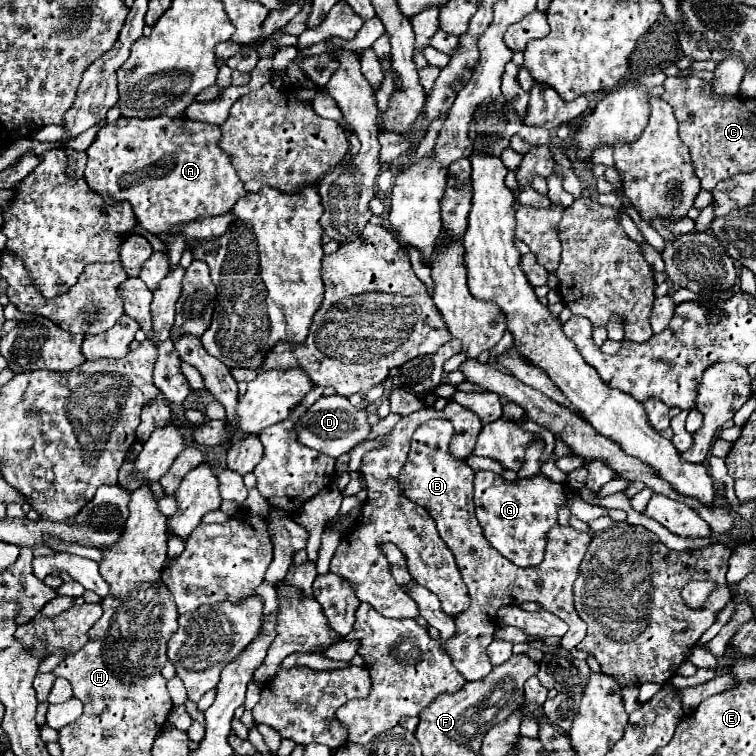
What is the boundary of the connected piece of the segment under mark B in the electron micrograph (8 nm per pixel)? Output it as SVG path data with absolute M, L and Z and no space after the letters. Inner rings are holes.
M433 419L417 427L407 465L399 473L399 489L414 503L425 507L436 521L441 539L453 552L457 566L471 595L471 605L461 615L455 617L455 639L447 643L445 651L453 659L453 665L467 681L483 679L493 667L485 653L487 645L493 641L495 633L495 613L503 605L519 603L539 603L545 611L557 615L569 625L569 631L563 635L563 649L571 651L585 637L585 623L573 609L573 583L579 575L579 565L591 543L589 533L575 531L573 527L555 525L547 533L547 551L541 565L535 567L517 567L511 561L503 559L489 541L483 537L483 531L475 519L473 503L473 469L461 459L449 455L449 441L453 437L453 425L447 419Z

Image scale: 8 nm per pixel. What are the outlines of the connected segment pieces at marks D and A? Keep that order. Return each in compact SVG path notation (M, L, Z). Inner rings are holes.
M333 395L333 397L321 397L319 401L315 401L305 411L303 419L299 419L299 423L295 423L295 431L297 431L299 443L303 443L305 447L321 451L323 455L329 455L329 457L339 457L343 453L351 451L355 445L359 445L367 437L365 421L367 421L367 415L363 411L357 411L355 407L351 407L349 399Z
M119 117L115 123L105 125L91 147L87 149L87 167L85 167L85 181L87 185L107 197L109 205L119 205L127 201L139 221L139 225L157 235L169 247L167 257L171 267L179 263L181 253L185 249L185 241L181 237L169 237L169 229L181 223L189 223L197 217L211 217L211 215L225 215L233 209L237 199L241 199L247 191L243 181L239 179L237 171L231 165L231 159L219 147L221 129L211 123L191 121L187 117L171 119L171 117L153 117L153 119L137 119L137 117Z

